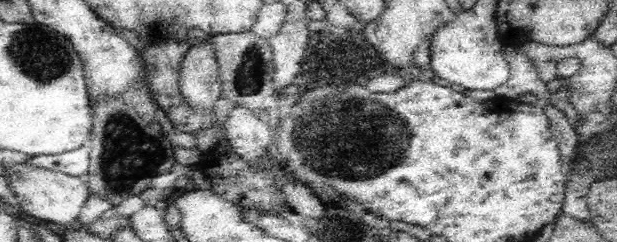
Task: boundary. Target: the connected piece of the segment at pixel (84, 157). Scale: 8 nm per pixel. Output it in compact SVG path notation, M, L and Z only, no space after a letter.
M88 148L64 152L60 156L38 156L38 158L30 158L26 163L32 163L51 171L63 172L69 176L80 176L84 172L89 172Z

